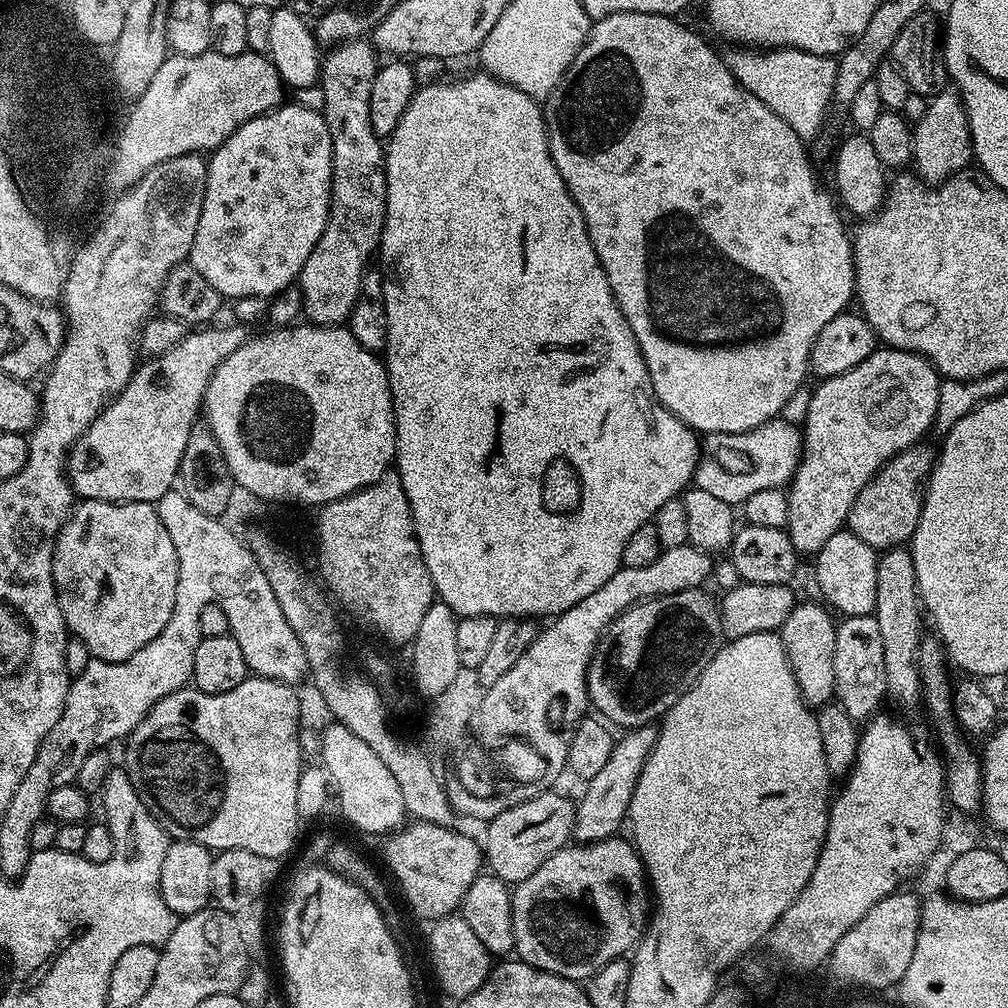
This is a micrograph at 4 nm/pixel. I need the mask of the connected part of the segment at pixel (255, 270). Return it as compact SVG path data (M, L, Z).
M299 102L287 104L281 103L279 106L272 109L271 112L263 112L261 116L255 116L247 120L242 126L238 126L238 130L234 130L234 134L230 134L230 138L222 141L217 148L207 157L206 163L208 165L208 177L204 180L204 196L200 200L200 217L198 218L198 230L194 234L194 242L192 249L188 251L187 263L194 266L194 270L198 270L198 274L202 274L202 278L206 278L206 282L210 282L210 286L214 286L214 290L218 290L218 294L222 298L229 296L229 301L236 301L238 298L246 298L247 296L267 296L275 298L280 295L286 288L291 288L297 283L302 266L306 262L306 258L310 258L310 254L314 250L314 246L318 242L318 238L322 238L322 230L328 221L328 202L332 199L332 143L330 142L330 130L326 126L323 115L314 110L307 109L305 105Z

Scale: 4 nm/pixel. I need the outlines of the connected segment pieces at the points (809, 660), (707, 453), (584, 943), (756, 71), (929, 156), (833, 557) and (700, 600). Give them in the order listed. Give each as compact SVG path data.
M797 603L786 618L778 635L788 655L788 664L792 667L794 678L798 682L805 704L823 706L833 699L834 686L834 638L837 621L832 620L833 613L823 603Z
M784 418L768 420L762 426L758 426L749 432L709 432L703 437L700 449L700 461L696 463L694 477L695 487L707 490L722 498L722 502L733 506L743 505L750 494L767 488L784 488L796 474L800 467L802 455L802 432L799 427L787 424Z
M615 835L608 837L607 840L593 840L591 844L581 844L579 842L569 843L564 848L558 849L556 853L550 854L538 866L538 870L535 870L534 874L530 874L528 878L517 883L511 889L512 913L514 914L514 938L516 939L514 952L519 959L524 960L530 966L546 970L550 974L558 974L567 980L584 982L602 966L606 966L606 962L621 959L641 939L642 929L646 924L646 913L650 908L650 896L646 891L646 869L644 867L644 861L640 859L640 853L636 850L635 843L631 839L620 839L621 837L619 835Z
M801 48L732 51L736 52L727 53L726 63L729 70L735 74L736 81L746 90L750 90L750 94L754 94L762 102L766 102L766 106L770 106L770 110L774 110L774 114L778 114L778 118L785 120L801 140L811 142L819 134L820 127L824 124L824 115L830 112L832 91L836 82L837 61L831 56L803 52Z
M955 87L943 88L931 97L926 114L921 120L915 121L912 129L912 160L916 164L915 175L929 186L943 184L955 172L965 171L973 163L968 115Z
M841 530L815 553L816 584L820 587L823 603L835 610L841 617L870 616L876 611L878 598L877 549L866 546L862 538L853 532Z
M687 588L669 596L645 598L621 612L608 625L608 631L600 638L598 659L593 658L588 663L588 698L591 707L605 721L621 724L624 730L659 721L680 701L686 686L691 686L719 654L726 640L720 621L720 606L714 596L712 600L711 594L704 591L708 590Z

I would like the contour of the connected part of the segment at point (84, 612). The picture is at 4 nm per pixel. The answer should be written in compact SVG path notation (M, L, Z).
M80 500L71 515L65 520L64 527L54 538L52 581L56 587L58 606L62 610L65 629L75 639L86 642L86 646L92 651L95 659L122 662L133 656L138 650L142 650L142 646L146 646L146 642L153 640L162 630L162 626L166 626L166 622L170 622L174 610L174 590L178 586L178 554L174 554L174 542L170 542L170 534L166 530L166 526L162 526L162 518L158 518L155 504L146 502L115 504L105 500Z

